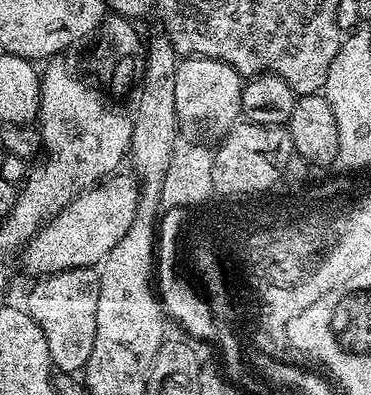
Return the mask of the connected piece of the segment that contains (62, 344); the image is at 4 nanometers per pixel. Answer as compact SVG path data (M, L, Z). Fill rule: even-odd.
M81 267L42 276L35 281L25 303L26 312L39 323L46 336L56 370L80 372L91 355L95 339L95 316L98 310L100 274L96 268Z

